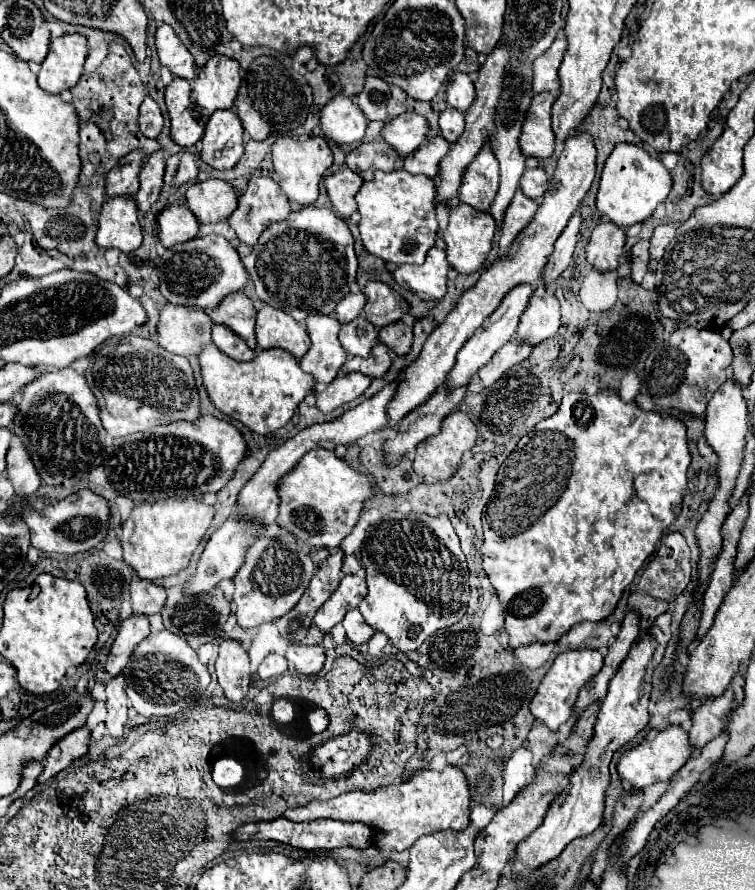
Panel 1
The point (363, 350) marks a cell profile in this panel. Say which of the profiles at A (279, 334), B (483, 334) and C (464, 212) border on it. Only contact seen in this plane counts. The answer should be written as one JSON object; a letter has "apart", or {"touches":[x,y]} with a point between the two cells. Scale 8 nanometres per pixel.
{"A":"apart","B":"apart","C":"apart"}

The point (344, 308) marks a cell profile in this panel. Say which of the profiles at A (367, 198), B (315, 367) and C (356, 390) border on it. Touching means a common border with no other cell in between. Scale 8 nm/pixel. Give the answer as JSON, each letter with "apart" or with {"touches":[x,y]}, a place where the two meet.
{"A":"apart","B":{"touches":[336,318]},"C":"apart"}

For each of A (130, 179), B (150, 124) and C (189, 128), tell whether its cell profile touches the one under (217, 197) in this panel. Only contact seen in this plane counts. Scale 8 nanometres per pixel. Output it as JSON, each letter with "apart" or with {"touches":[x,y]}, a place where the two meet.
{"A":"apart","B":"apart","C":"apart"}

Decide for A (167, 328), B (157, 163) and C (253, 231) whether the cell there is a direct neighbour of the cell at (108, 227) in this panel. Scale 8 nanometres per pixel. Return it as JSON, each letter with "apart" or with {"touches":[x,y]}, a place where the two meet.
{"A":"apart","B":{"touches":[137,206]},"C":"apart"}

